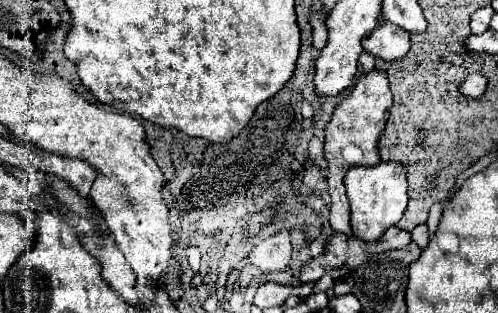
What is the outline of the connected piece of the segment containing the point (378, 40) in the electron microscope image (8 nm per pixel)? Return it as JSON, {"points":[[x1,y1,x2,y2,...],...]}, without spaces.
{"points":[[381,23,369,37,363,39,363,49,383,61,401,59,409,47,409,33,391,23]]}

